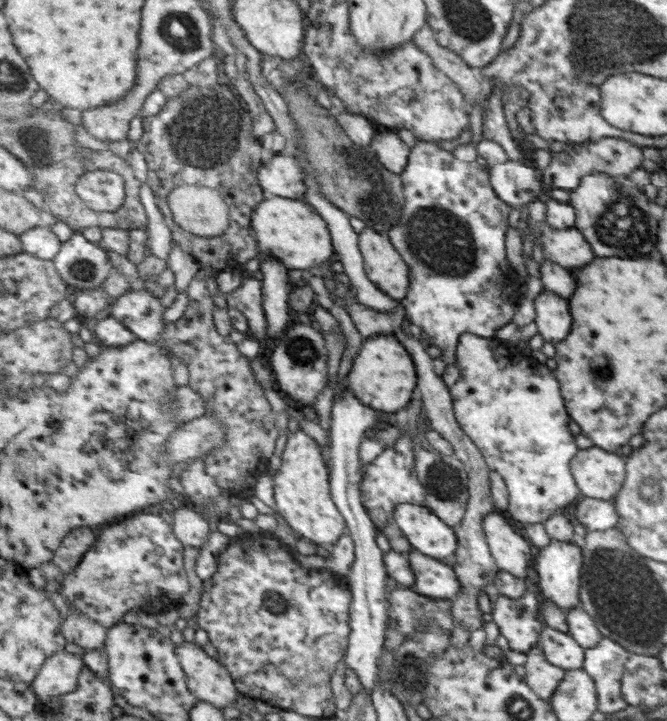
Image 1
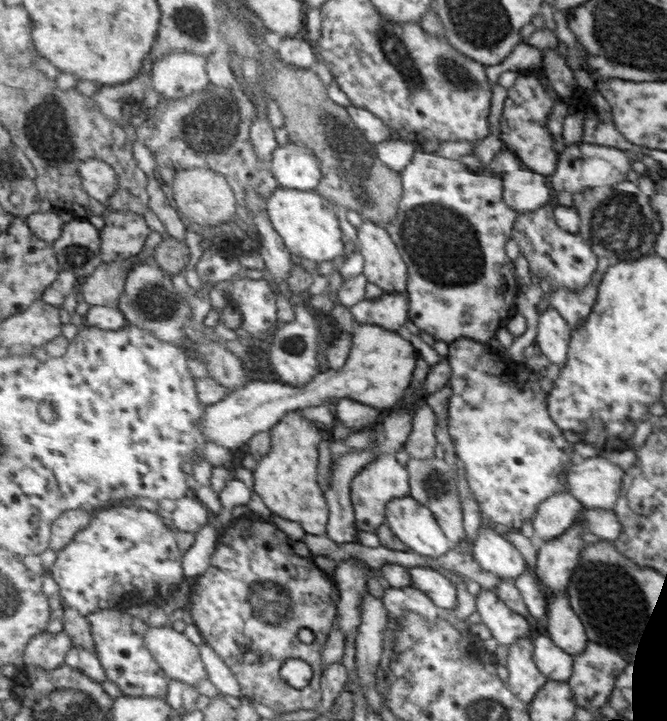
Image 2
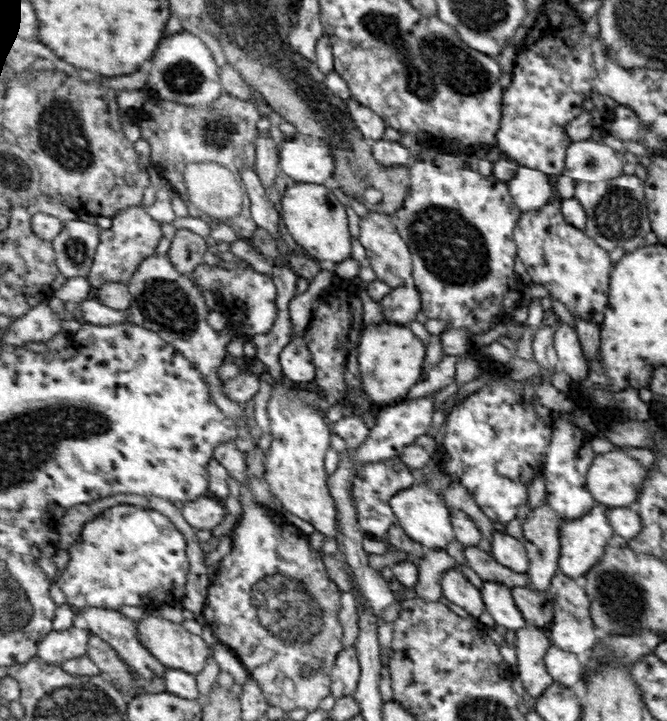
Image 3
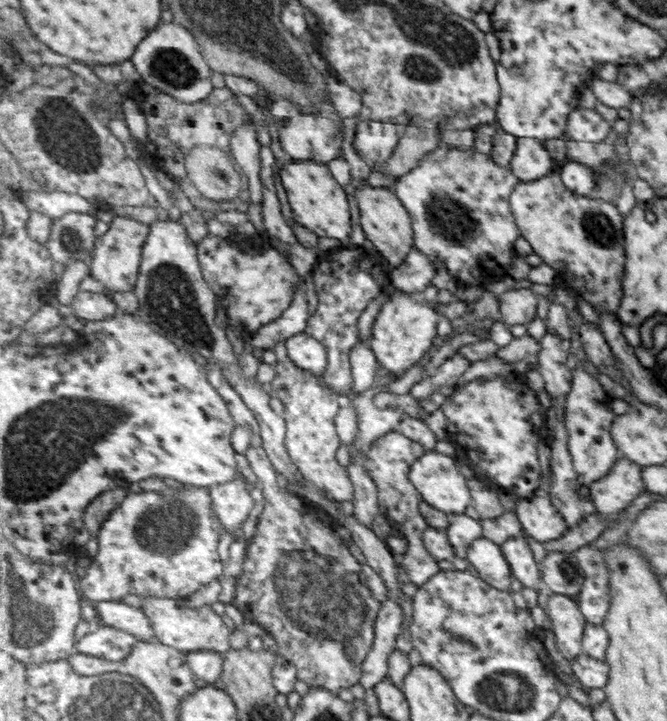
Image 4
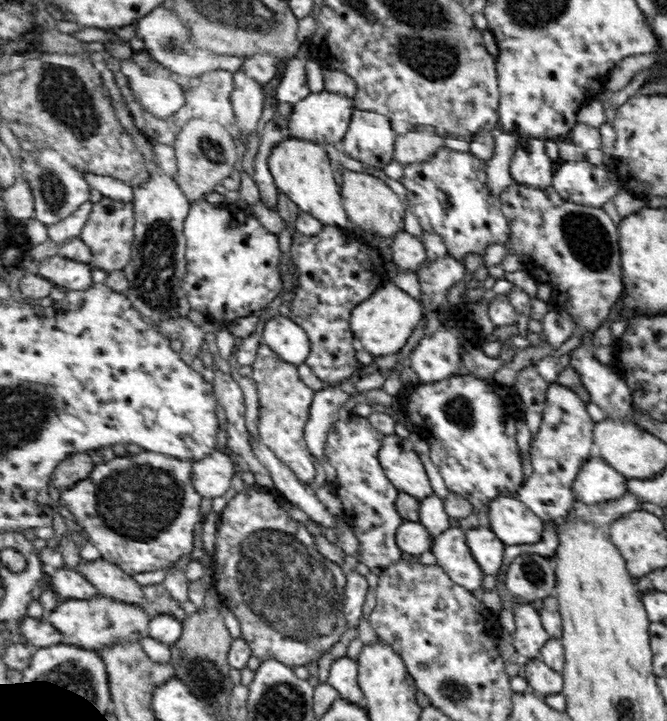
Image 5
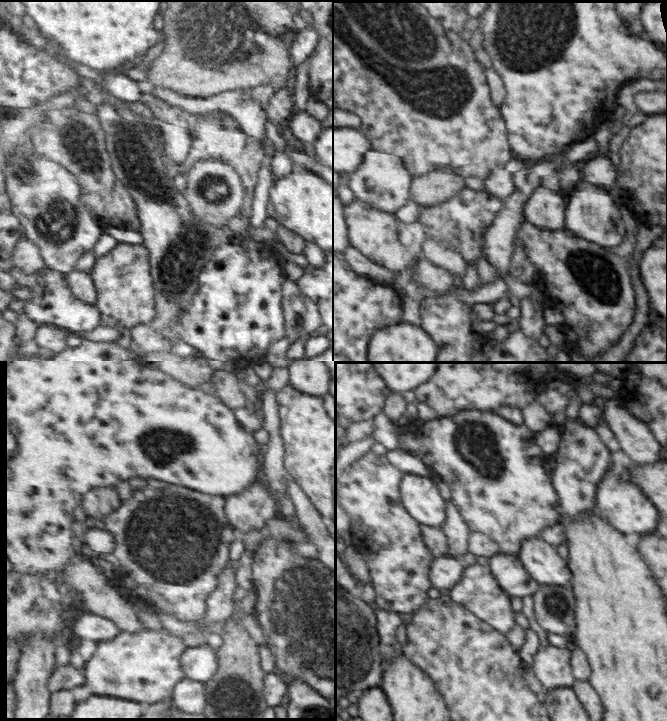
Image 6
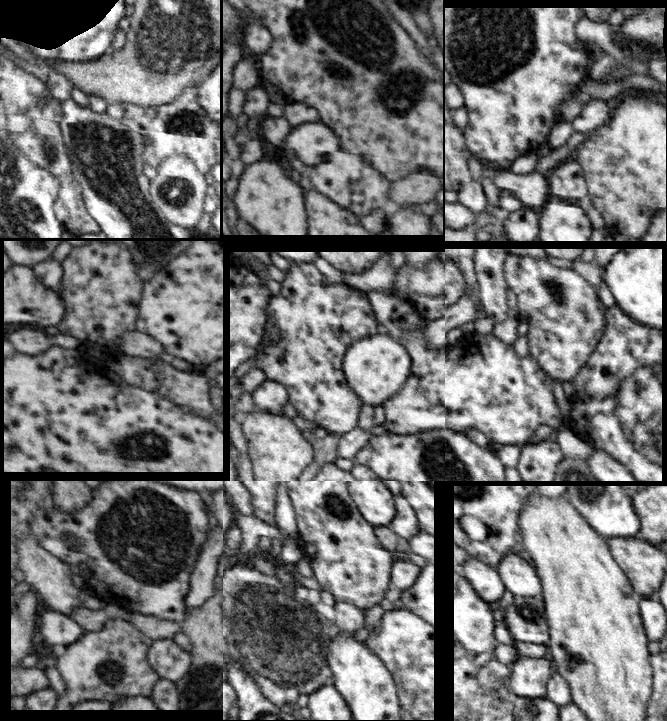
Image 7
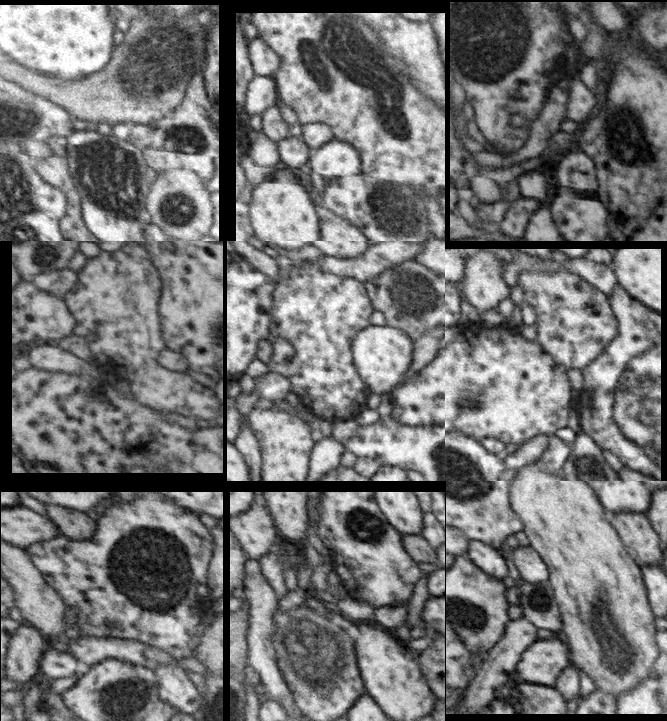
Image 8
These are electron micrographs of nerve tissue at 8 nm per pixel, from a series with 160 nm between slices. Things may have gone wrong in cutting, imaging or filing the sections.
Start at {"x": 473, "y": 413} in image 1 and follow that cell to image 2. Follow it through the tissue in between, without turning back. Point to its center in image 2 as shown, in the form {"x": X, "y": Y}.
{"x": 514, "y": 453}

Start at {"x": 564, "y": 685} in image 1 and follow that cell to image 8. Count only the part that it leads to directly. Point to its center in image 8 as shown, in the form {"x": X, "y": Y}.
{"x": 545, "y": 704}

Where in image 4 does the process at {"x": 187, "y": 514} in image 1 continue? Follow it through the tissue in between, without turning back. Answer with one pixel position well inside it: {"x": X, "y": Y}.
{"x": 233, "y": 501}

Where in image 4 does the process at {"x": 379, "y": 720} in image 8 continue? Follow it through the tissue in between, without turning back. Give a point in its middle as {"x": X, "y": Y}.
{"x": 395, "y": 704}

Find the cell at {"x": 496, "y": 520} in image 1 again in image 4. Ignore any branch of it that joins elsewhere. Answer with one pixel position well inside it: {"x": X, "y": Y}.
{"x": 538, "y": 515}

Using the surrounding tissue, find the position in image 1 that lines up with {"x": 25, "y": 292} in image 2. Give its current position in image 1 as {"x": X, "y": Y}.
{"x": 27, "y": 308}

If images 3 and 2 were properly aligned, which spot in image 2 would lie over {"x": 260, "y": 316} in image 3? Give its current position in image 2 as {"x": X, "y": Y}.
{"x": 256, "y": 317}

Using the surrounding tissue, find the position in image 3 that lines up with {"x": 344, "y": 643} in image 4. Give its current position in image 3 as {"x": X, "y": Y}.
{"x": 316, "y": 662}

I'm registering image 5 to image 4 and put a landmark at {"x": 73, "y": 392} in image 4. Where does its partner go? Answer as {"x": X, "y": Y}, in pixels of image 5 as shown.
{"x": 49, "y": 360}

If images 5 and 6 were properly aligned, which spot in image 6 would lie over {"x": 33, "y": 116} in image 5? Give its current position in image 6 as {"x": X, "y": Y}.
{"x": 39, "y": 165}

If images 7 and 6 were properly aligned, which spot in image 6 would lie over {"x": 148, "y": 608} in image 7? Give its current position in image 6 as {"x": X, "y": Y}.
{"x": 178, "y": 607}

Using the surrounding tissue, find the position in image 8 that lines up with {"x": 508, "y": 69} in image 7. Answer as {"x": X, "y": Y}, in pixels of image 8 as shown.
{"x": 511, "y": 62}

